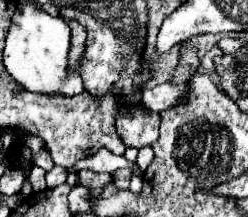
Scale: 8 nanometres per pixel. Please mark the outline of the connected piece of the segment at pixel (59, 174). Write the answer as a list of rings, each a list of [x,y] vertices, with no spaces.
[[[55,166],[53,170],[47,172],[47,186],[49,188],[57,188],[59,184],[63,184],[67,180],[67,170],[61,166]]]

